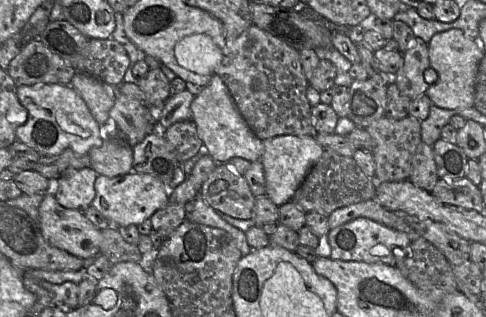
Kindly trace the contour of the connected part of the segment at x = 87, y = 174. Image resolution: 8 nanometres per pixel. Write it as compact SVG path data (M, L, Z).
M92 168L68 170L54 182L52 193L60 205L84 211L95 198L95 180L98 174Z

